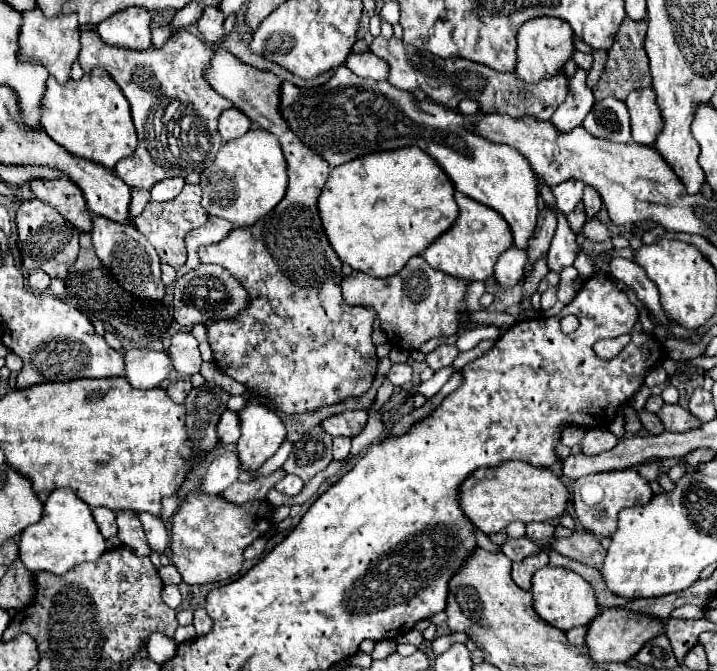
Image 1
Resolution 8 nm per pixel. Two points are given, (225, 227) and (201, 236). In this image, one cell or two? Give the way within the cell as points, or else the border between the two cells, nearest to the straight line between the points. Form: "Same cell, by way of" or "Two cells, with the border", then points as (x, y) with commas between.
Same cell, by way of (213, 233)

